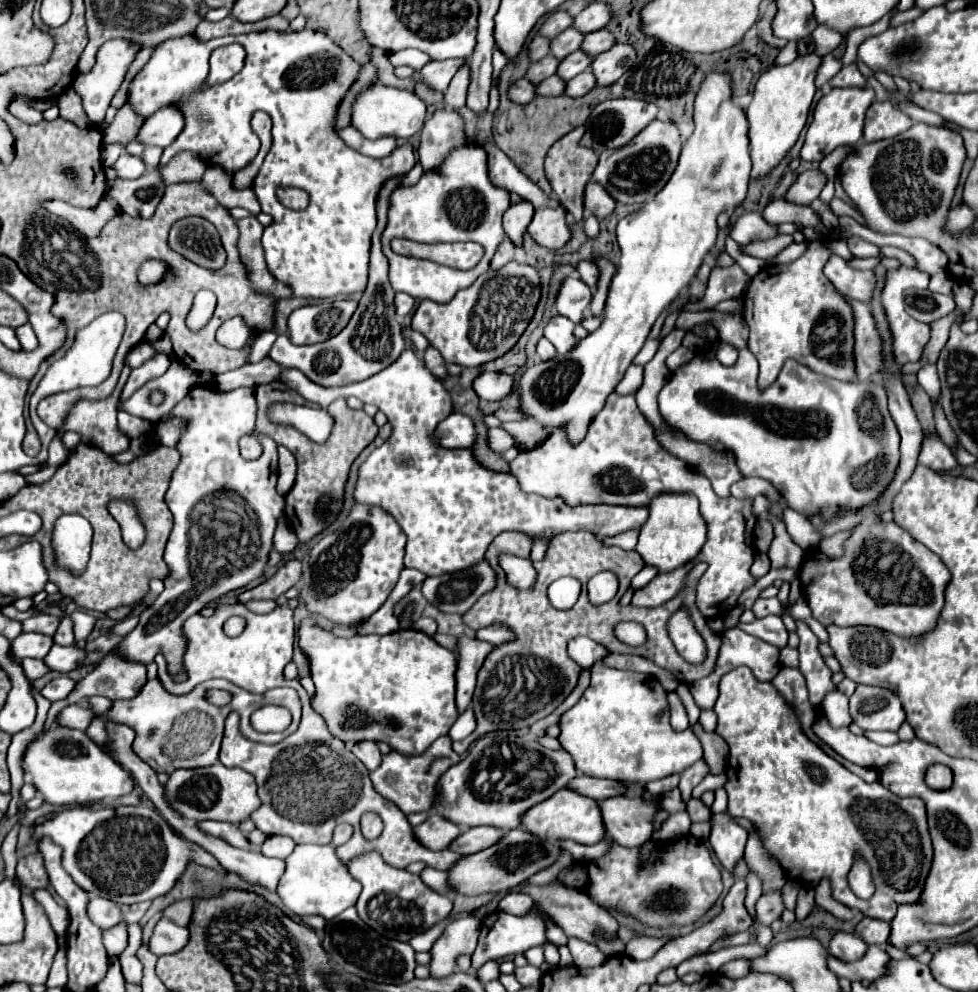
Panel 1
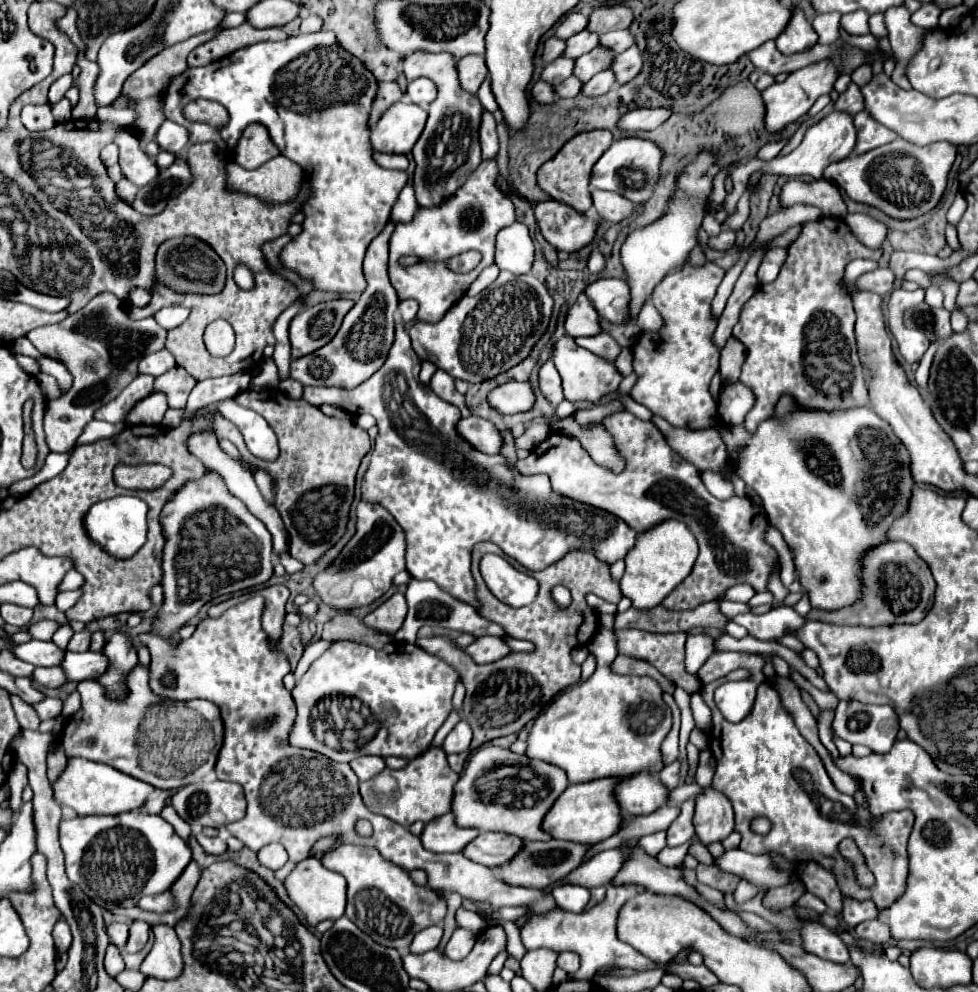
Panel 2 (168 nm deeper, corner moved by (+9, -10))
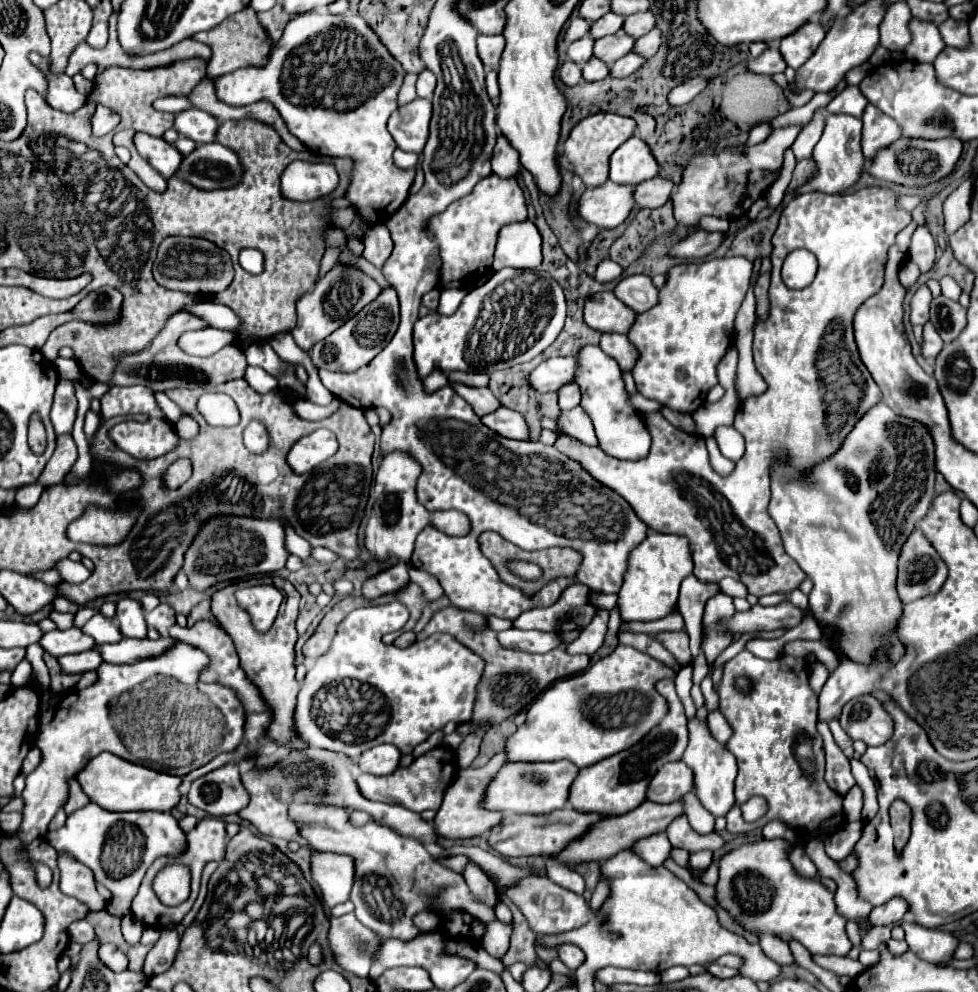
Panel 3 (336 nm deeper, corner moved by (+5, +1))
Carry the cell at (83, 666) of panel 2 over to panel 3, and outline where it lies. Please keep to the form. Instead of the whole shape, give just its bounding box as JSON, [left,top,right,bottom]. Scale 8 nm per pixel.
[94,639,174,663]

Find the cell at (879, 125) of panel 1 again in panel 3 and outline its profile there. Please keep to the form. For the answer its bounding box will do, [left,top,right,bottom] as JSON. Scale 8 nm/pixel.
[862,105,902,157]

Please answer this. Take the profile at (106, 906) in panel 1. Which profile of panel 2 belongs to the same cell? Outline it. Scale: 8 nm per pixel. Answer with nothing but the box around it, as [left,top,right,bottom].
[108,924,128,948]

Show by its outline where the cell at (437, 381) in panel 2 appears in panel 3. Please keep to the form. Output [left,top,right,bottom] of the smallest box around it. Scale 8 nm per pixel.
[450,381,500,417]

